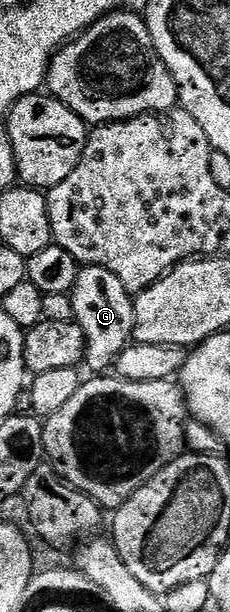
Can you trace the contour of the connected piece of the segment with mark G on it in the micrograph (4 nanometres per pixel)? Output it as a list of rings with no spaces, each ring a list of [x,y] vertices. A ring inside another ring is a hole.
[[[101,266],[80,267],[76,284],[71,288],[71,301],[75,311],[74,321],[81,326],[81,330],[87,335],[87,355],[85,357],[86,367],[92,368],[92,373],[103,374],[114,365],[115,360],[132,343],[135,331],[135,302],[132,293],[125,290],[121,278]]]

